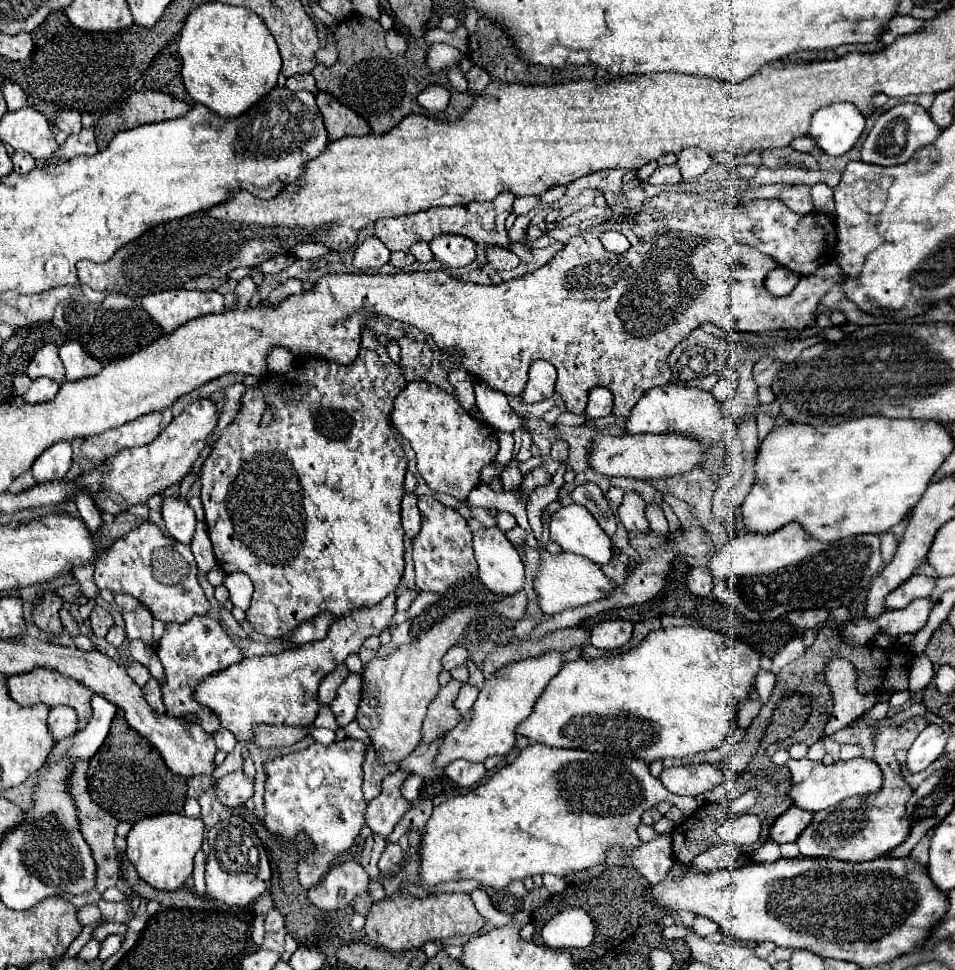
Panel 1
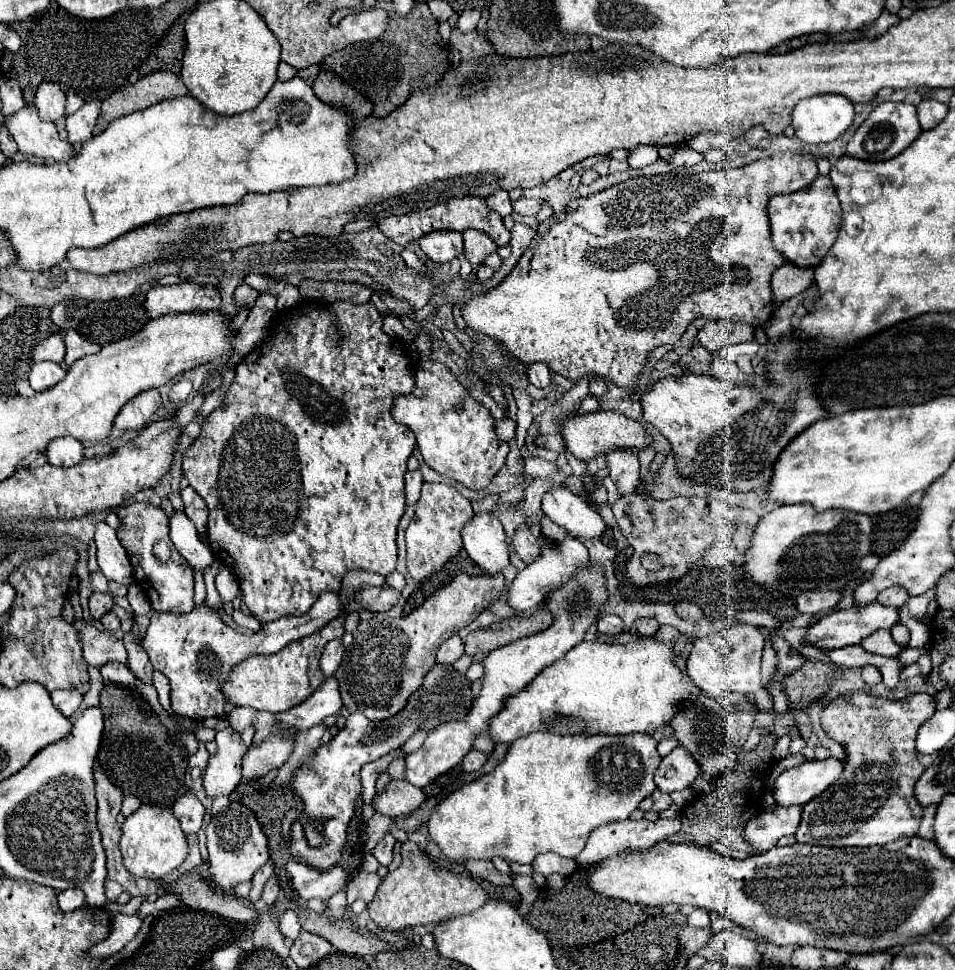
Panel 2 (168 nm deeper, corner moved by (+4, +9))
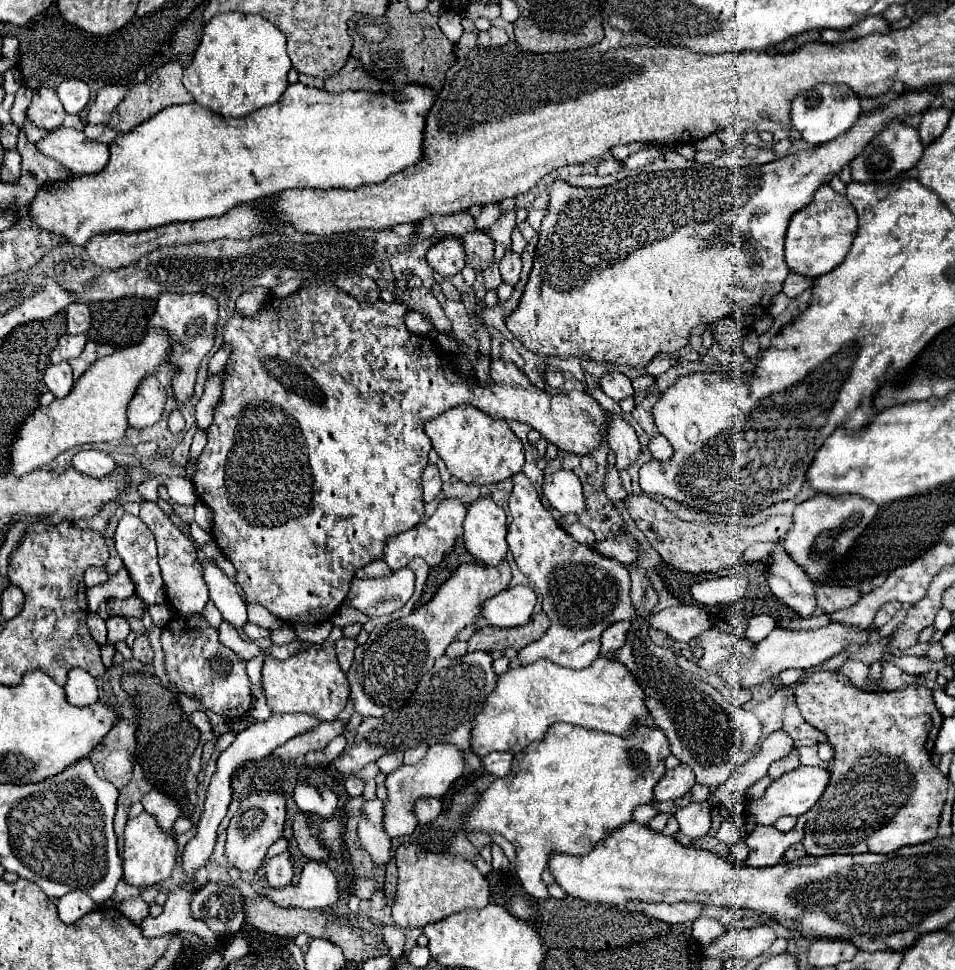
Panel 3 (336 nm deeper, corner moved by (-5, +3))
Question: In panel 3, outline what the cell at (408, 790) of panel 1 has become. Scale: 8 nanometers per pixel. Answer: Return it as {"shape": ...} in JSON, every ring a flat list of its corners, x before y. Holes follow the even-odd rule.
{"shape":[[390,752,388,756,382,756,376,764,378,764,378,768,380,768,384,774,390,774,390,772,394,772,398,766,402,766,402,752]]}

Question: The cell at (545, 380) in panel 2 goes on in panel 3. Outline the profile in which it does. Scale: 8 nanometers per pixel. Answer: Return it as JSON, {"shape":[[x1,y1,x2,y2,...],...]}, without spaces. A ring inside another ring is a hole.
{"shape":[[546,370,546,372,544,372,544,382,546,382,546,386,558,390,558,388,562,388,562,384,564,384,564,376,562,376,562,372,558,372,558,370]]}

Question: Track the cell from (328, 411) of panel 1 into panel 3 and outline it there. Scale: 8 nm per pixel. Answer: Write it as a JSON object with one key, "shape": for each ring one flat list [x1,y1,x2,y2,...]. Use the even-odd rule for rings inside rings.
{"shape":[[320,282,308,288,300,288,298,292,276,298,268,296,262,304,262,308,250,318,240,314,238,310,232,314,232,318,224,324,224,344,230,348,230,358,224,366,226,378,222,382,222,396,220,402,214,408,214,422,208,428,206,436,208,442,204,446,204,452,198,458,198,472,192,478,196,494,200,502,204,502,212,512,212,538,220,546,220,550,226,554,226,558,236,568,236,584,244,590,248,604,262,604,268,608,274,616,278,616,284,622,304,622,304,624,318,624,326,616,338,610,338,606,344,602,350,582,354,578,354,570,362,568,378,558,382,558,384,544,388,538,414,528,422,516,424,516,424,500,422,500,422,470,428,464,428,452,432,448,430,438,422,432,424,424,442,412,460,406,460,404,472,404,478,410,486,412,492,418,502,420,516,420,522,424,528,424,532,430,540,432,542,438,556,444,564,452,574,454,590,454,600,440,606,436,608,430,608,412,598,406,598,402,588,394,580,390,572,392,558,392,550,394,538,386,534,386,528,376,518,370,512,362,496,358,490,364,490,382,480,384,478,380,466,378,462,372,458,372,452,354,444,354,438,350,438,344,430,336,414,334,406,328,404,316,408,312,408,306,394,300,394,302,374,302,374,304,362,304,338,286,330,282]]}

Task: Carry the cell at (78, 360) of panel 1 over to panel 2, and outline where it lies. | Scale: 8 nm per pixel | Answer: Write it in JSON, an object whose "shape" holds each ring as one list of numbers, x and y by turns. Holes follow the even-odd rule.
{"shape":[[67,330,67,334,63,334,63,340,65,340,65,360,61,362,61,368,67,370,75,360,87,356,87,354,95,354,101,350,99,344,93,344,93,342,87,342,85,338,81,338,75,330]]}

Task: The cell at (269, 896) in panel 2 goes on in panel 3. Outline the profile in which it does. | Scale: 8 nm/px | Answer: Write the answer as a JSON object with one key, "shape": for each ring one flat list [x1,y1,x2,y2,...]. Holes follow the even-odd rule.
{"shape":[[282,852,266,862,266,880,272,888,282,888,292,882,294,878,294,866,290,860,290,852]]}

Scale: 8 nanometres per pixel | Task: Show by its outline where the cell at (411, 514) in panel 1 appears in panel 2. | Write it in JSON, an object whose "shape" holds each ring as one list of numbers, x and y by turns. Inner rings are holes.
{"shape":[[419,470,405,474,405,496,407,496,405,498,405,504,407,506,413,506,419,500,421,484,423,484,423,478,421,478,421,472]]}

